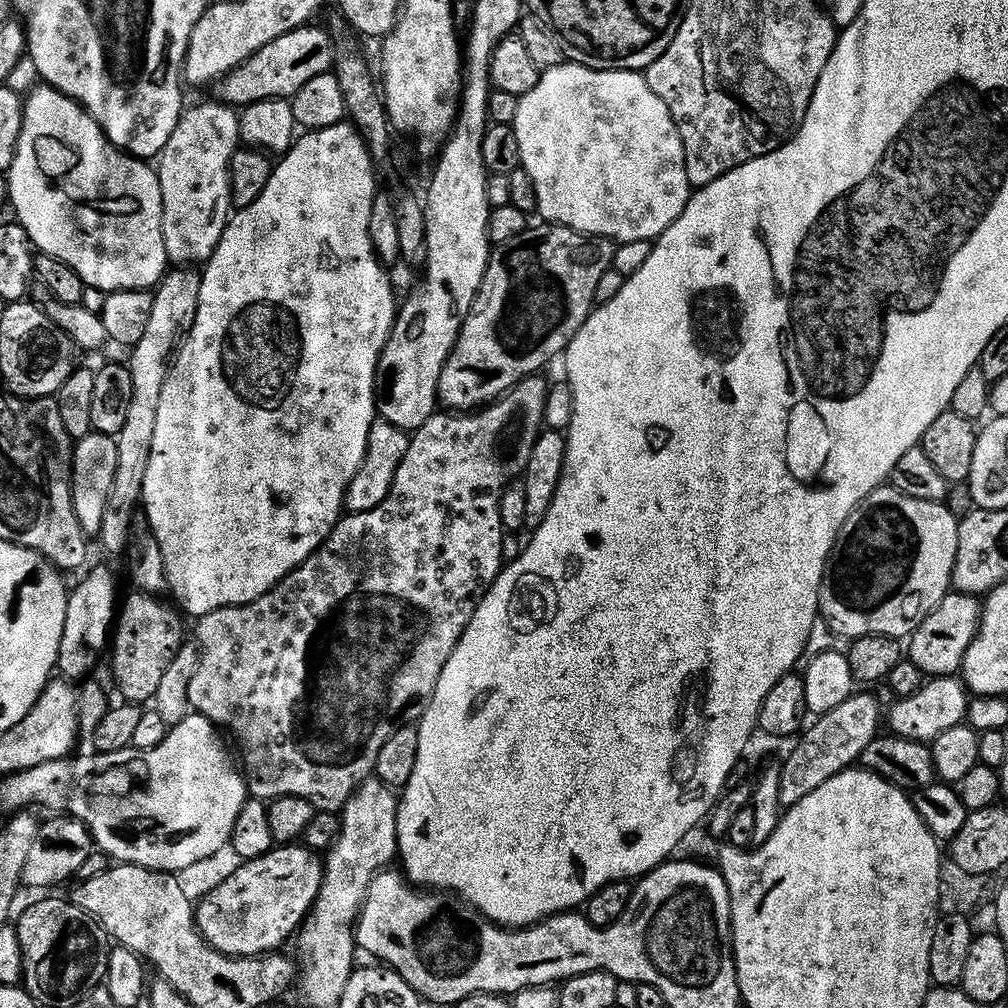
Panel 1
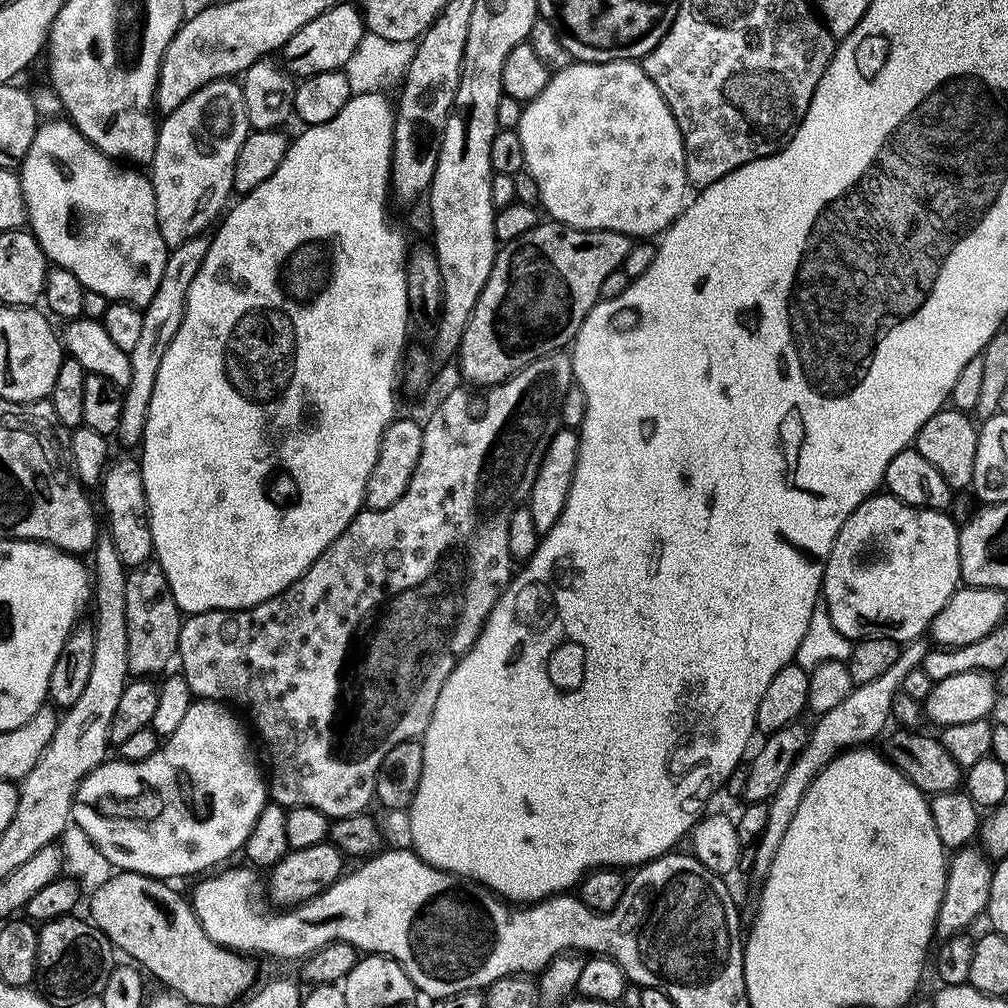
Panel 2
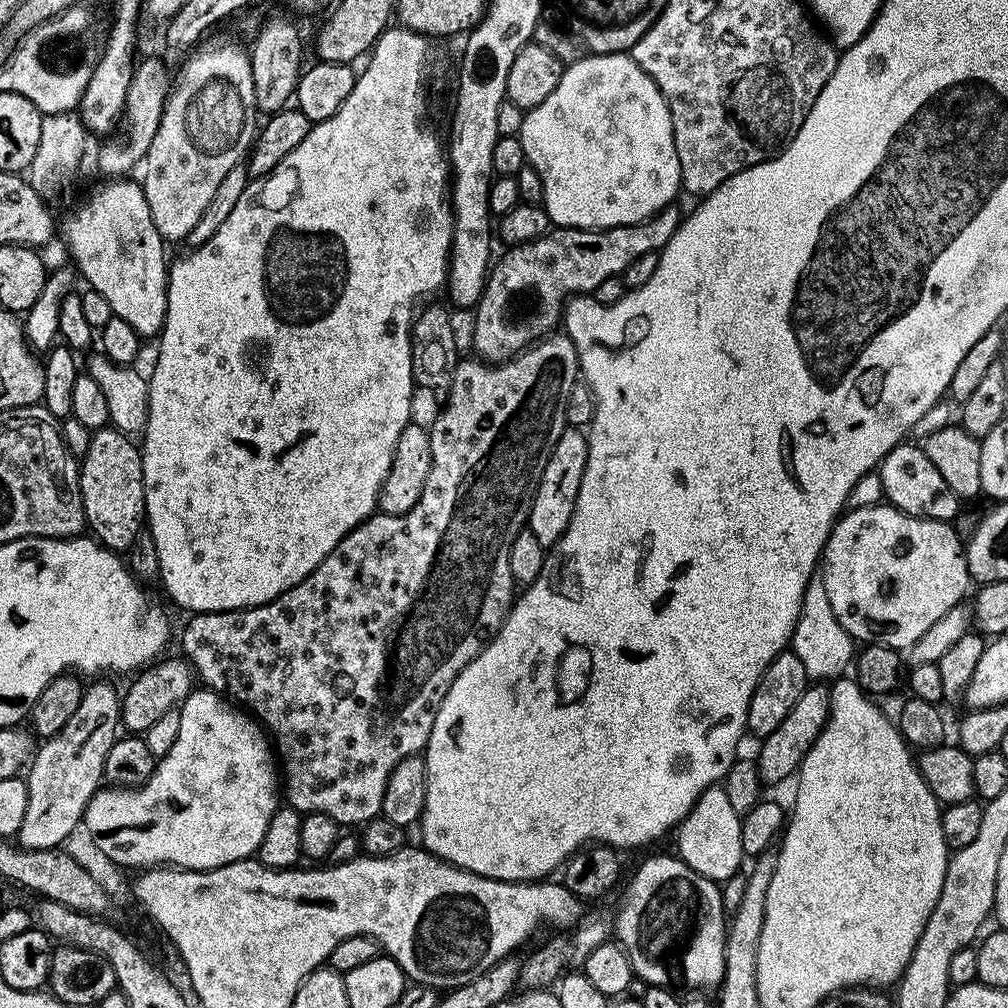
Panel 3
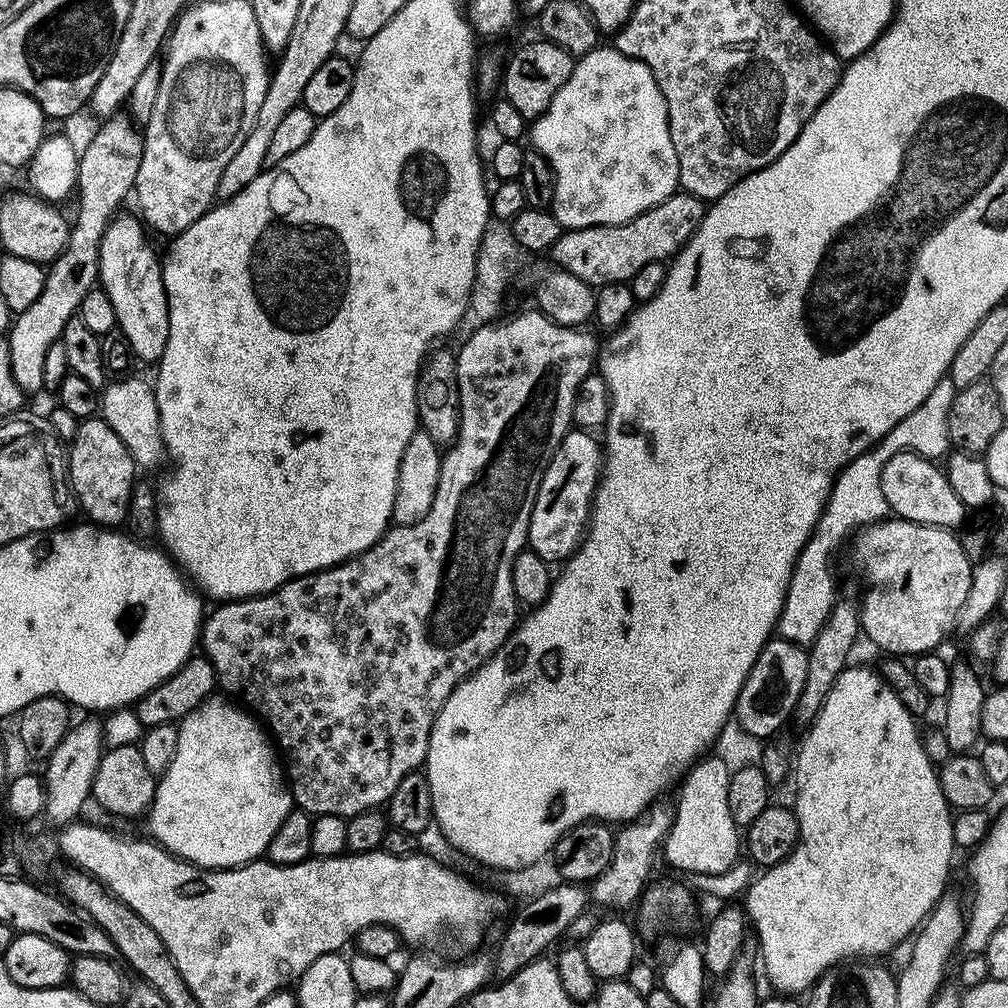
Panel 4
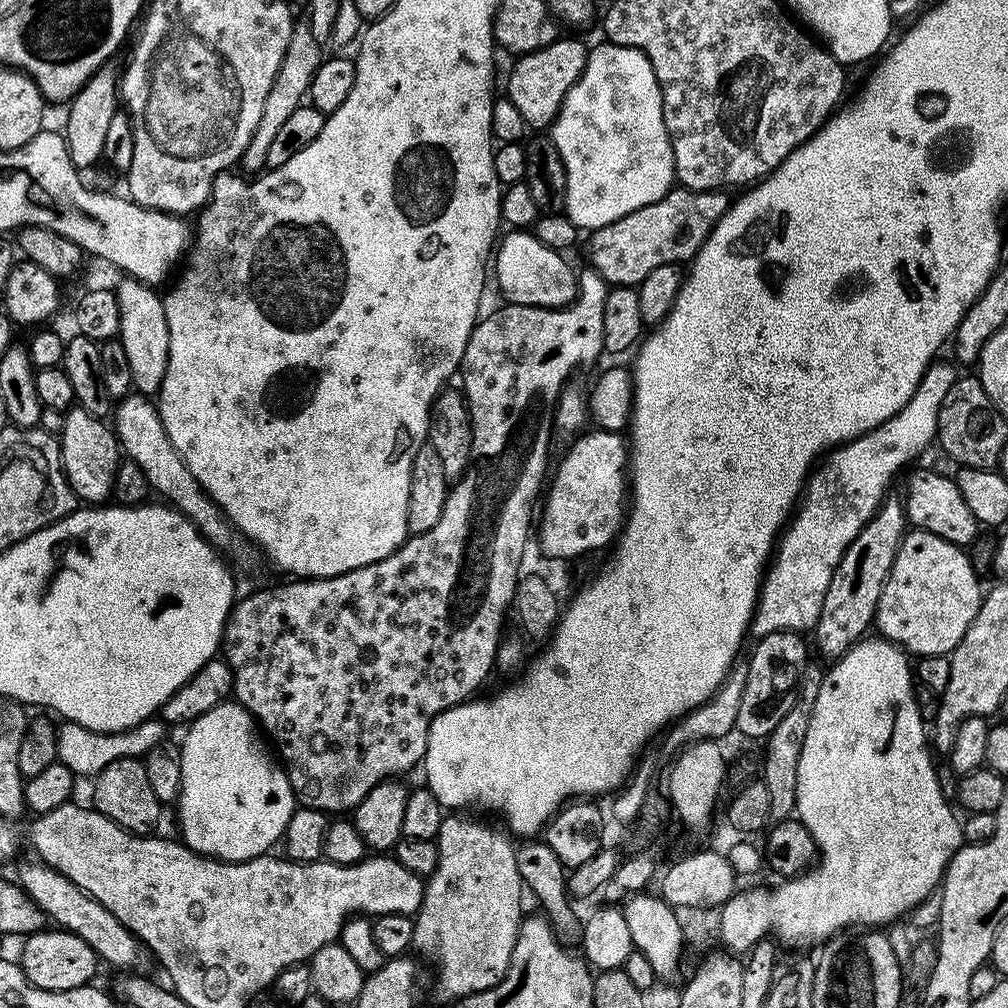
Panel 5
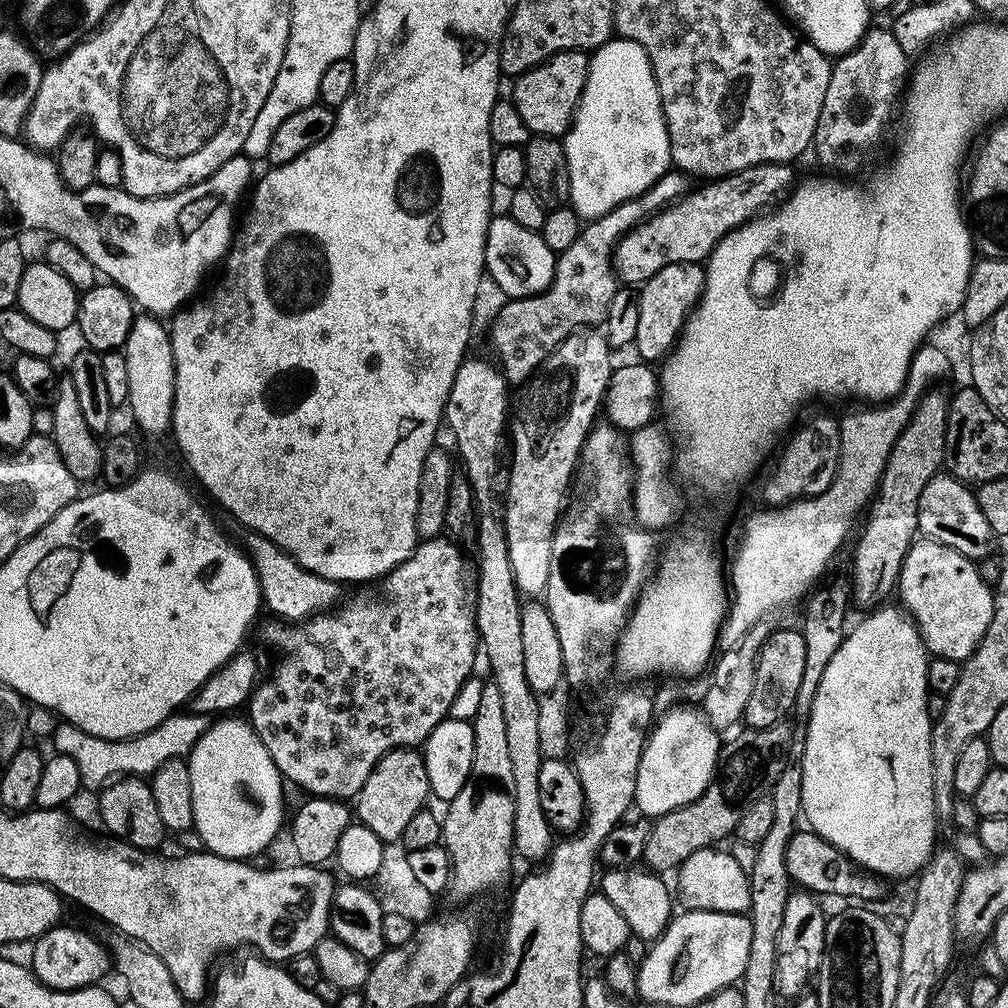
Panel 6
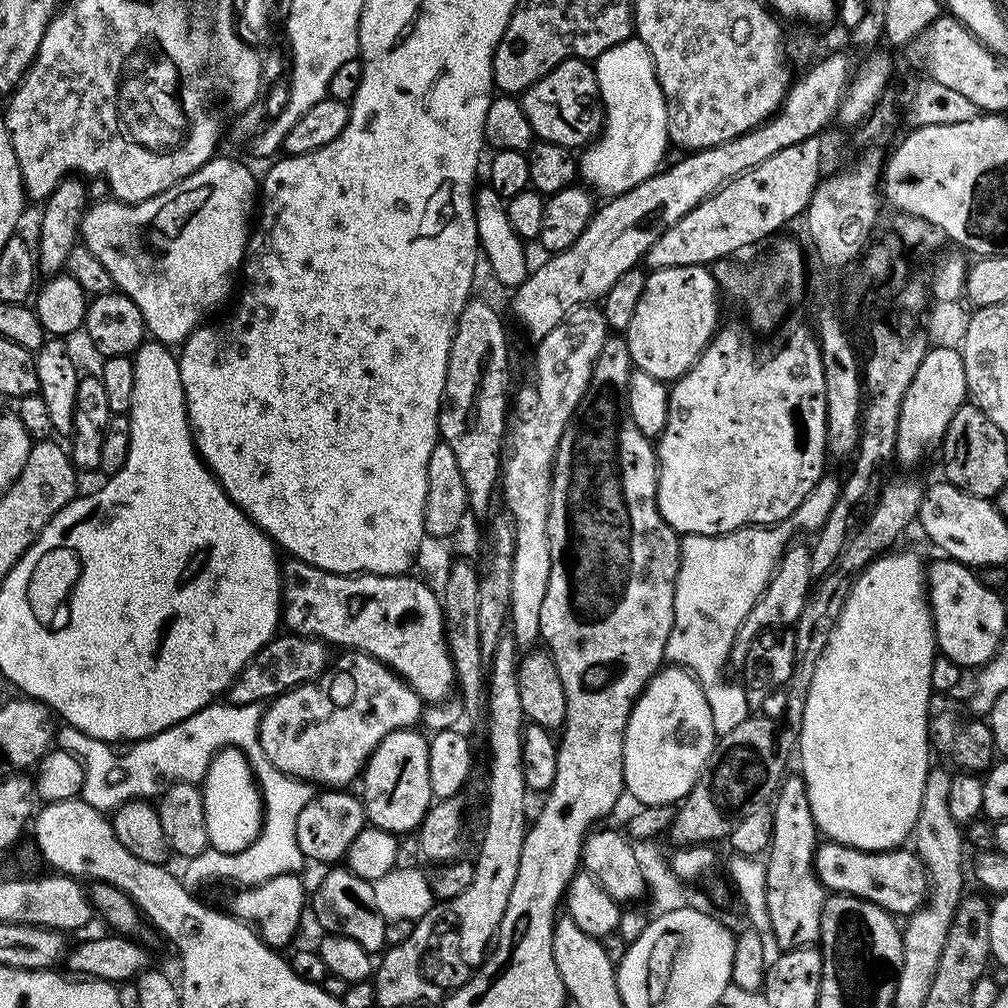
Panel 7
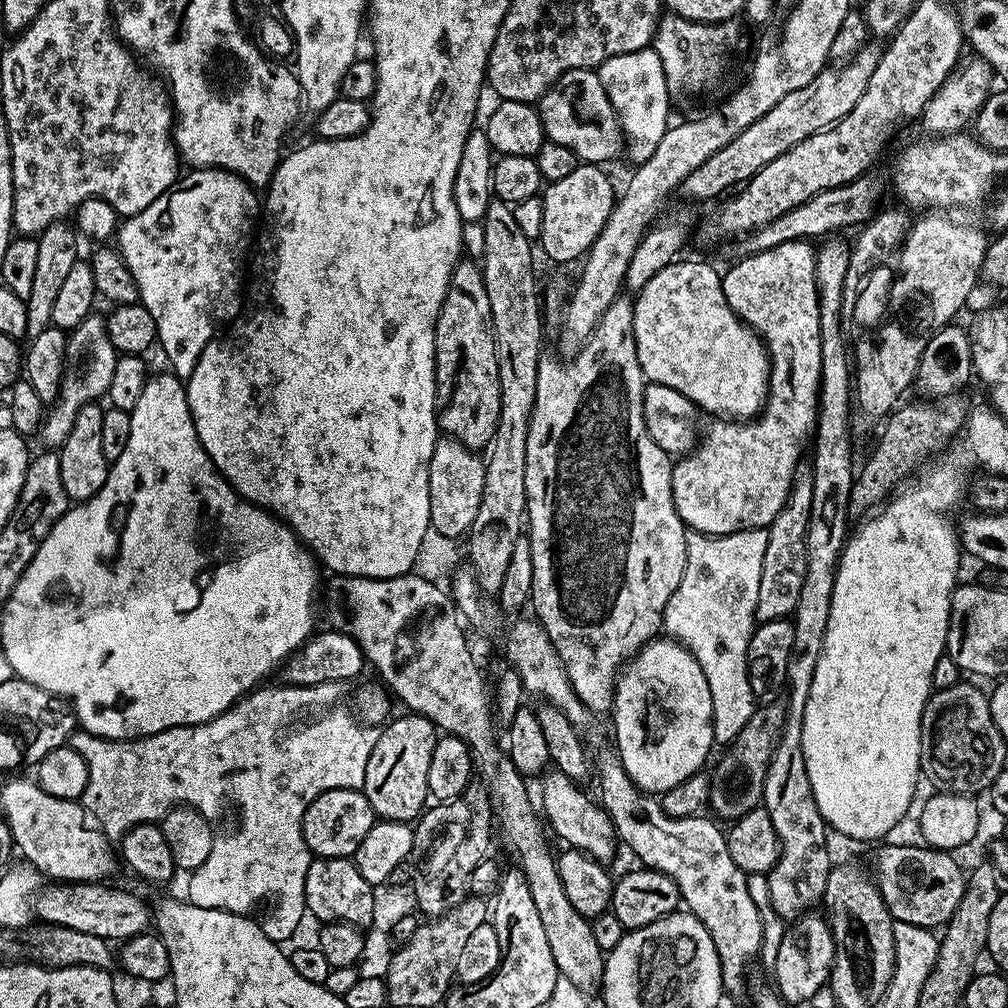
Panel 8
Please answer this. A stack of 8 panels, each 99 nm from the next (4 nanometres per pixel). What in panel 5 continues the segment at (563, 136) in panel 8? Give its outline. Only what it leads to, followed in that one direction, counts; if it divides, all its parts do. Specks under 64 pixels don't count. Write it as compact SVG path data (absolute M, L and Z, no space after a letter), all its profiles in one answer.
M557 38L550 42L550 46L542 46L542 50L534 50L513 63L516 65L508 72L506 98L514 102L514 107L522 113L529 129L548 130L556 123L556 116L560 113L566 94L570 94L570 90L584 73L589 51L589 45L584 45L580 40Z

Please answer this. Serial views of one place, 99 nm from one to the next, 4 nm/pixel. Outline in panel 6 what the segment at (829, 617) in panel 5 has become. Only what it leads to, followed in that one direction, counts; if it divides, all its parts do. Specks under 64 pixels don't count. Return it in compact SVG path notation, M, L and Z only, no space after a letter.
M930 390L921 398L908 425L894 442L874 499L866 512L868 521L852 552L850 600L855 606L868 608L864 610L883 605L891 592L893 595L900 579L900 567L918 532L918 498L922 498L926 482L944 468L949 397L936 391Z

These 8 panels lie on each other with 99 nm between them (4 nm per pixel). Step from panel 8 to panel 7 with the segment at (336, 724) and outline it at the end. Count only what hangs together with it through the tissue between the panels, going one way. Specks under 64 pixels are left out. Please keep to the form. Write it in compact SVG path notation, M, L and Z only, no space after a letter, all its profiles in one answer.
M213 702L207 704L202 710L190 714L182 722L162 730L145 740L137 740L127 745L128 752L111 752L109 745L98 738L90 738L90 734L82 734L74 726L64 724L57 727L54 732L54 744L57 749L72 752L79 760L84 762L84 785L80 791L80 796L90 806L94 806L105 814L120 808L130 800L147 800L159 797L161 792L165 792L171 784L181 782L200 782L204 775L208 773L208 767L218 753L226 747L239 748L248 758L248 763L252 765L252 770L256 778L256 783L260 789L261 797L264 801L264 820L255 842L246 851L234 853L220 853L216 849L210 848L203 852L202 856L189 857L186 861L186 868L181 873L181 881L190 890L208 884L210 882L230 882L237 887L252 887L269 881L270 878L293 875L299 873L301 866L305 865L305 859L301 851L298 850L297 822L302 809L310 802L314 795L314 788L311 783L296 779L295 776L288 776L280 772L266 758L266 754L260 745L260 717L262 715L261 705L247 704L238 706L227 702Z

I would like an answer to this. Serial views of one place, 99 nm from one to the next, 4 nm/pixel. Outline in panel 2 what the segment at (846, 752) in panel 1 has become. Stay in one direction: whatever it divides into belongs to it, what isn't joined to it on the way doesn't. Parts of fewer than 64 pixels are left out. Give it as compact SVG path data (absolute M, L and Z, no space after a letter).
M924 638L907 641L900 649L897 661L884 674L865 684L855 685L849 696L842 697L829 712L821 714L820 721L816 725L811 725L806 746L802 746L802 754L794 758L794 766L790 766L782 786L778 786L772 799L767 801L766 830L762 830L760 839L755 843L757 853L750 873L751 879L762 882L768 877L768 871L774 862L774 854L778 854L778 846L782 846L782 838L786 838L786 830L790 830L790 821L794 819L798 805L801 804L806 790L810 790L814 778L818 778L818 774L835 756L848 751L849 748L858 748L872 742L872 739L893 719L891 707L894 696L901 691L900 687L906 674L910 674L910 670L919 668L925 663L927 643L929 644L929 641Z

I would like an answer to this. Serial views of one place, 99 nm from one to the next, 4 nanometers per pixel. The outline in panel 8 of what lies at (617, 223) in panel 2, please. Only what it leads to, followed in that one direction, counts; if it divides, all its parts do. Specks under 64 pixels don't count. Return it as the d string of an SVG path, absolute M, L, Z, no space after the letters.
M649 46L630 54L618 54L604 61L598 71L616 117L620 119L620 128L624 131L626 156L633 160L633 165L642 164L650 158L664 132L670 127L670 85L662 74L662 58L658 58L656 51Z

